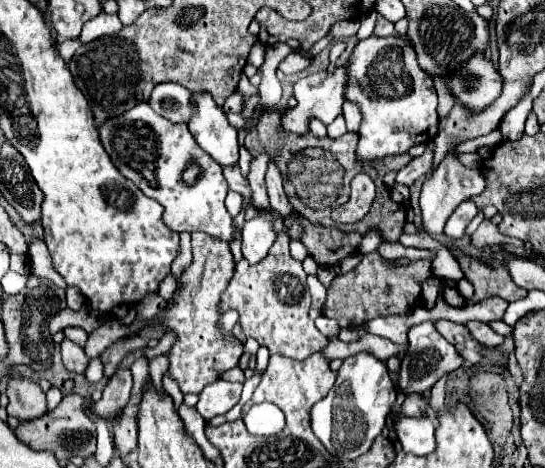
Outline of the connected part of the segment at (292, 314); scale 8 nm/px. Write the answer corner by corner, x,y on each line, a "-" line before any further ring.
279,234
269,254
255,266
241,260
235,274
221,296
219,314
227,310
239,312
239,324
247,338
255,338
261,346
269,348
271,354
281,354
295,360
305,360
327,344
327,338
315,328
309,318
311,294
307,288
307,274
299,260
289,254
289,236

